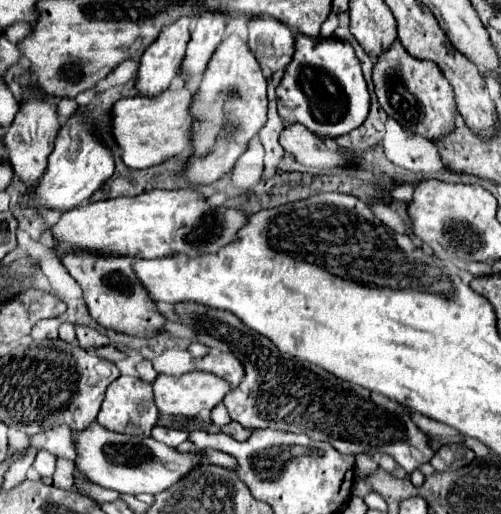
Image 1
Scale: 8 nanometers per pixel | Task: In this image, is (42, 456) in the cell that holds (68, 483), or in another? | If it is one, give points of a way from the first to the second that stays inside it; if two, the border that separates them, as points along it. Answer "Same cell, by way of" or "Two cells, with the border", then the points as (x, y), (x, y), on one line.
Two cells, with the border (53, 477), (54, 472), (56, 471), (58, 457)

